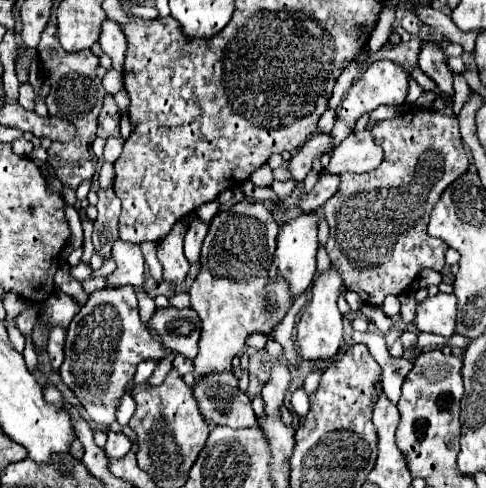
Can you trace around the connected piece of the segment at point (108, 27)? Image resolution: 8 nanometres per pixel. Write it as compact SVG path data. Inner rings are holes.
M106 18L102 24L102 34L100 34L98 42L102 46L102 52L106 52L112 58L112 68L122 72L122 60L124 60L124 54L128 48L128 40L126 40L126 34L122 32L122 26L118 22Z

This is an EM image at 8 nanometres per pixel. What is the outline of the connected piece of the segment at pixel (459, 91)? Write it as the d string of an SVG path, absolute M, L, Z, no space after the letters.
M454 72L454 90L456 90L456 94L454 94L454 106L452 106L452 110L458 114L460 108L462 108L462 104L464 104L464 100L466 100L466 96L470 96L470 86L464 80L464 76L458 74L458 72Z

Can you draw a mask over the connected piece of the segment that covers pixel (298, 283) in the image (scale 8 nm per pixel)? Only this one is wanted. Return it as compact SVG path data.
M304 212L300 214L296 220L290 220L284 224L282 232L278 234L278 248L274 252L274 272L270 272L270 276L286 276L286 280L290 280L292 292L294 296L298 296L300 292L304 292L316 272L316 252L318 252L318 222L320 222L320 214L318 212Z

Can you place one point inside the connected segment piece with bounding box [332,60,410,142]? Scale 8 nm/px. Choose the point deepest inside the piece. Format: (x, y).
(384, 82)

